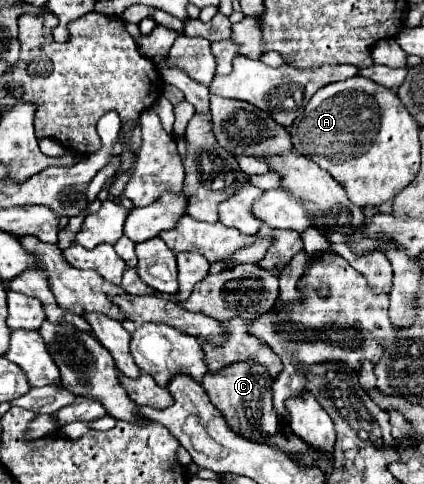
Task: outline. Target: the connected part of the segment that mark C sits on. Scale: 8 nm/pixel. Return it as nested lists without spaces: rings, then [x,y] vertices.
[[[236,361],[236,365],[226,365],[216,373],[208,371],[202,377],[202,387],[224,413],[228,427],[250,441],[260,441],[262,435],[272,435],[278,429],[278,417],[272,405],[272,383],[274,379],[268,377],[264,365],[256,365],[254,361]]]

